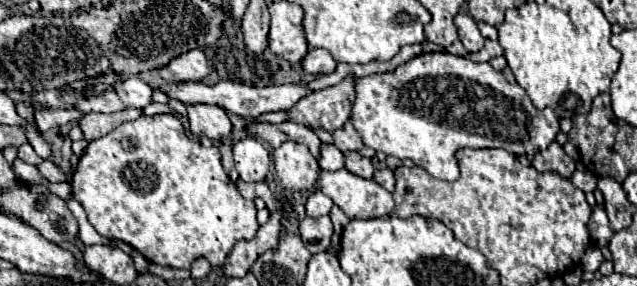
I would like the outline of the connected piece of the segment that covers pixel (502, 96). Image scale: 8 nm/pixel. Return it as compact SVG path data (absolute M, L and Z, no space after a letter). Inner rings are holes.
M446 51L422 53L394 71L358 79L352 123L366 147L412 159L444 181L460 175L454 157L458 147L506 149L530 159L560 133L558 115L552 109L536 109L518 83L508 83L490 63L474 63Z

